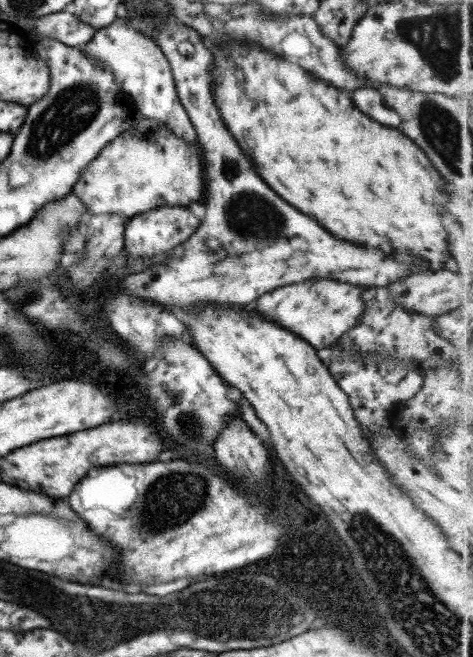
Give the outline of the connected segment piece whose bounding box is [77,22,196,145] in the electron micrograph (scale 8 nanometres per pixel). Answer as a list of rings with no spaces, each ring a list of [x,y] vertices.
[[[117,22],[97,29],[85,44],[77,47],[89,60],[100,60],[113,73],[114,83],[128,99],[133,101],[142,118],[167,124],[175,136],[181,137],[187,144],[194,145],[196,134],[185,109],[179,102],[165,55],[153,39],[137,30],[125,28],[123,24],[121,26],[115,24]]]

